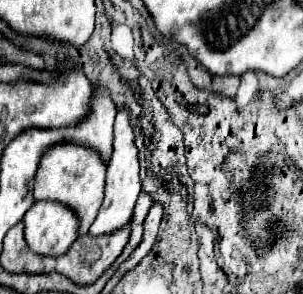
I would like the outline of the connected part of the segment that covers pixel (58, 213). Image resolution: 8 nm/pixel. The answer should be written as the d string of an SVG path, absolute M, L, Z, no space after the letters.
M35 202L25 218L29 250L43 256L61 256L79 238L79 218L61 202Z

